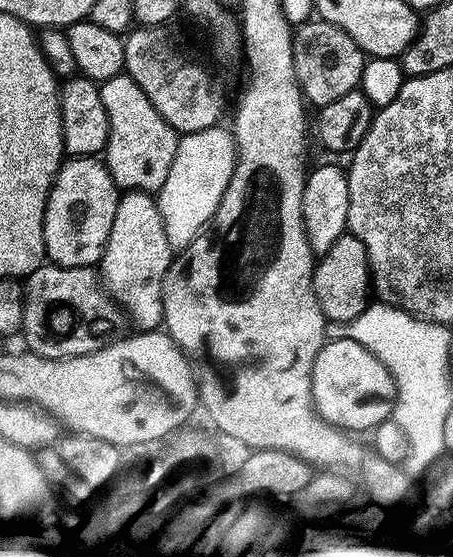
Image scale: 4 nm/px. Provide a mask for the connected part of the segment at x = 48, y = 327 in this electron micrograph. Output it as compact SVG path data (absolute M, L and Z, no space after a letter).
M42 263L24 282L25 302L23 303L23 323L20 336L25 337L24 348L47 359L62 360L67 356L87 355L99 351L110 339L122 332L123 313L116 300L107 292L98 270L93 267L63 267L52 263Z

